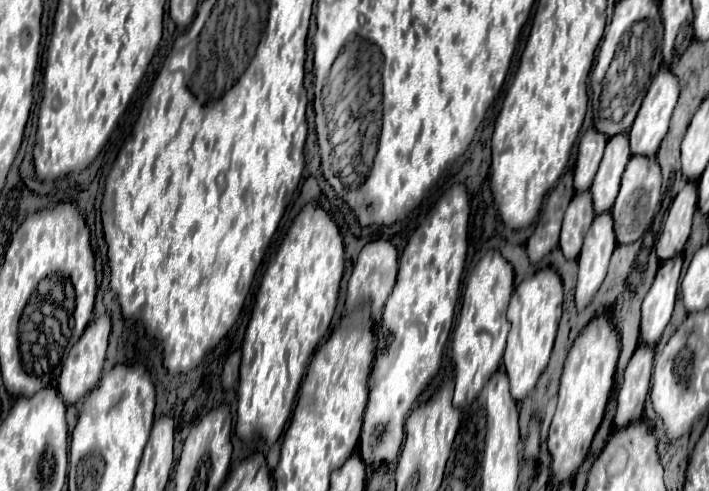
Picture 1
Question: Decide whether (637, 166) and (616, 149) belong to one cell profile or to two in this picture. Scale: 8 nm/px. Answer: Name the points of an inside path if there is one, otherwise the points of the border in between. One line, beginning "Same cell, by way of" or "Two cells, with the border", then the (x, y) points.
Two cells, with the border (610, 212), (619, 193), (622, 175), (627, 167), (627, 162), (632, 158), (632, 155)

